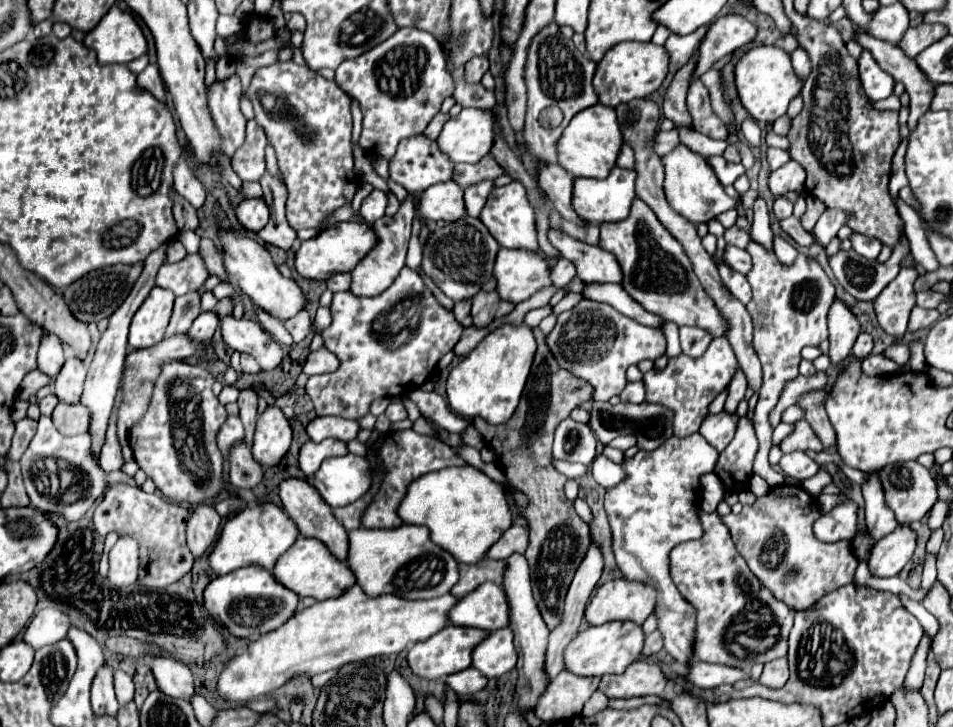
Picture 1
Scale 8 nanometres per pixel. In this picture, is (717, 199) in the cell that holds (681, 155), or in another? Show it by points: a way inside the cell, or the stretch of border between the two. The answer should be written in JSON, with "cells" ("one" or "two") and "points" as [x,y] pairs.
{"cells":"one","points":[[702,179]]}

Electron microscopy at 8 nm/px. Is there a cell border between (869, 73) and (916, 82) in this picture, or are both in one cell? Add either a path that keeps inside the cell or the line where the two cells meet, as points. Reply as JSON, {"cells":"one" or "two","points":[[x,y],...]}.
{"cells":"two","points":[[863,50],[869,51],[874,61],[878,63],[879,68],[889,73],[895,79],[895,82]]}

